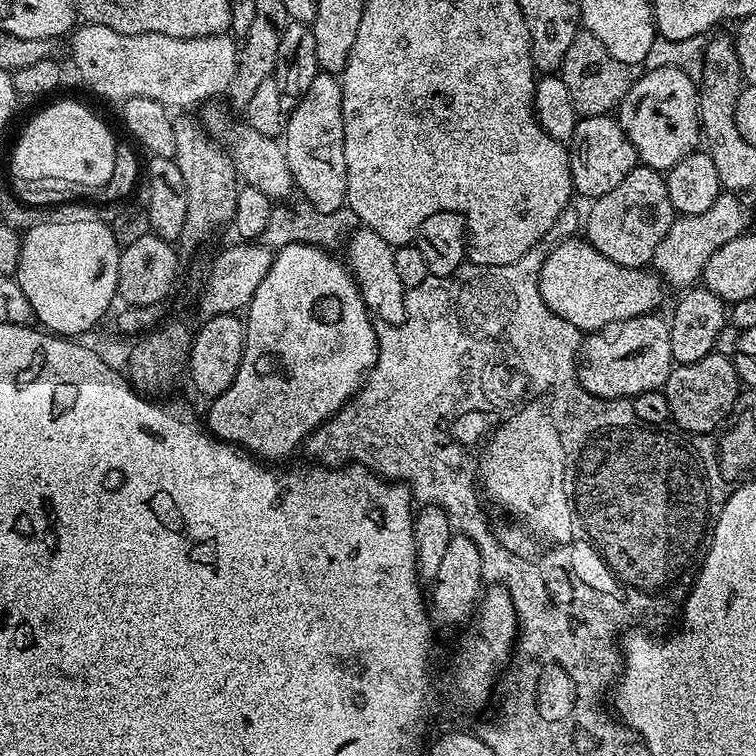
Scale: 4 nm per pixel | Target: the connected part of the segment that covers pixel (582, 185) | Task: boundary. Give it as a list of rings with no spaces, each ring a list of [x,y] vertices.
[[[582,116],[577,119],[574,134],[567,145],[572,191],[577,197],[595,198],[610,194],[626,174],[638,166],[636,151],[630,138],[622,130],[619,119],[607,116]]]

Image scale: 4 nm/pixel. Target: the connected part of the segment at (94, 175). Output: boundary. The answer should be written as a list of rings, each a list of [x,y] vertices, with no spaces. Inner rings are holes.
[[[60,100],[57,104],[52,104],[49,108],[44,108],[28,125],[24,128],[24,133],[16,140],[16,149],[12,152],[12,172],[16,180],[33,180],[34,178],[59,178],[65,182],[74,182],[81,190],[99,190],[106,182],[110,182],[110,174],[114,174],[114,154],[116,153],[117,137],[112,137],[112,132],[87,108],[84,104],[79,104],[76,100]]]

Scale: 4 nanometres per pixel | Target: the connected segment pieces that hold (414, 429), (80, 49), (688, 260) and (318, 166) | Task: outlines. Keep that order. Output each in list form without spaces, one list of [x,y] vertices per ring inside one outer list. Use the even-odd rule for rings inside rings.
[[[537,246],[522,254],[518,262],[506,266],[464,262],[456,272],[446,277],[429,275],[422,286],[407,289],[404,293],[406,318],[395,330],[385,331],[388,333],[380,336],[376,365],[368,373],[360,391],[326,423],[315,428],[306,441],[306,449],[316,459],[313,461],[317,465],[343,468],[353,464],[385,480],[407,484],[408,491],[421,505],[436,504],[446,510],[453,529],[478,546],[482,554],[485,581],[508,591],[518,621],[518,639],[510,664],[512,673],[508,681],[502,684],[502,690],[508,693],[508,712],[516,712],[516,708],[528,708],[528,712],[537,709],[540,714],[547,713],[551,702],[556,700],[556,696],[549,696],[547,692],[564,692],[568,700],[560,700],[560,704],[596,704],[592,696],[596,696],[600,688],[611,689],[619,681],[622,675],[622,652],[619,647],[612,648],[612,636],[618,635],[623,628],[632,630],[637,626],[648,626],[644,624],[652,624],[655,620],[668,620],[675,612],[677,615],[696,581],[692,564],[696,564],[696,552],[700,552],[696,522],[689,528],[676,528],[676,508],[660,508],[660,504],[656,504],[656,476],[640,476],[640,448],[648,452],[648,444],[652,444],[652,452],[656,452],[656,438],[660,432],[655,427],[641,425],[631,399],[603,400],[580,385],[578,357],[582,333],[570,326],[566,318],[558,318],[558,314],[554,314],[546,302],[542,302],[540,271],[545,255],[545,249]],[[556,424],[576,424],[576,428],[584,428],[584,452],[580,452],[580,448],[572,448],[572,456],[576,456],[576,476],[580,476],[580,512],[574,512],[574,500],[568,500],[568,496],[556,496],[556,492],[548,496],[548,492],[544,492],[548,484],[560,484],[560,480],[568,480],[568,476],[560,476],[560,432],[556,432]],[[492,476],[520,476],[520,484],[524,484],[524,488],[540,488],[540,496],[532,492],[532,500],[520,500],[520,496],[524,496],[524,488],[472,488],[472,484],[480,484],[480,480],[492,480]]]
[[[87,22],[81,25],[70,36],[72,64],[76,67],[77,74],[88,83],[89,90],[104,100],[123,102],[130,98],[152,98],[154,102],[162,102],[169,110],[188,110],[191,109],[188,108],[191,104],[198,106],[213,98],[223,97],[236,73],[238,44],[228,34],[202,38],[170,38],[166,34],[118,34],[118,30],[110,30],[110,26]]]
[[[722,192],[714,204],[703,214],[679,215],[673,219],[666,237],[658,244],[652,259],[653,269],[671,288],[687,289],[695,285],[704,273],[710,255],[731,239],[743,235],[746,231],[746,212],[741,200],[735,193]]]
[[[317,72],[314,82],[310,82],[310,90],[295,101],[296,108],[287,113],[282,147],[286,154],[286,162],[290,166],[292,183],[297,193],[301,192],[308,201],[307,207],[322,214],[330,214],[345,207],[348,199],[346,190],[346,154],[344,153],[344,123],[342,122],[342,90],[339,79],[331,72]]]

